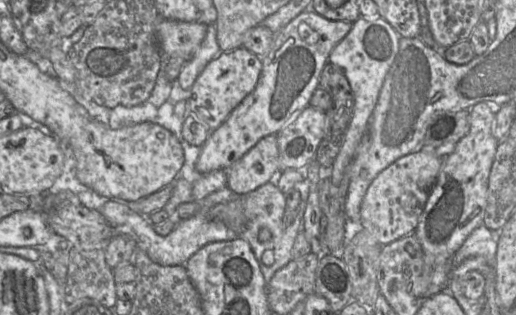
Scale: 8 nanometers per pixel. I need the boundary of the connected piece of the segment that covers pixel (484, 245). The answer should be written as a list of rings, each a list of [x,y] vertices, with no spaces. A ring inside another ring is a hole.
[[[485,225],[474,229],[452,258],[452,268],[470,257],[482,256],[494,269],[500,229],[490,230]]]

